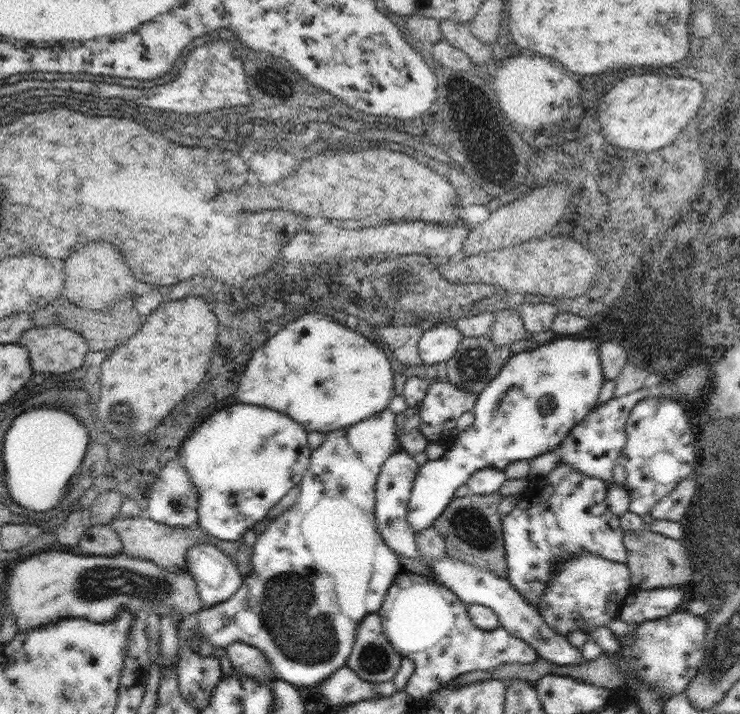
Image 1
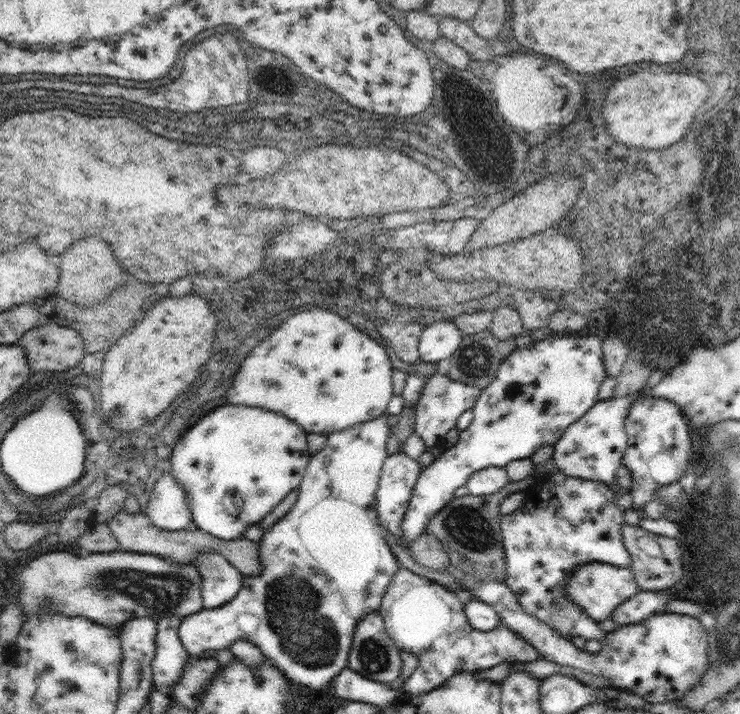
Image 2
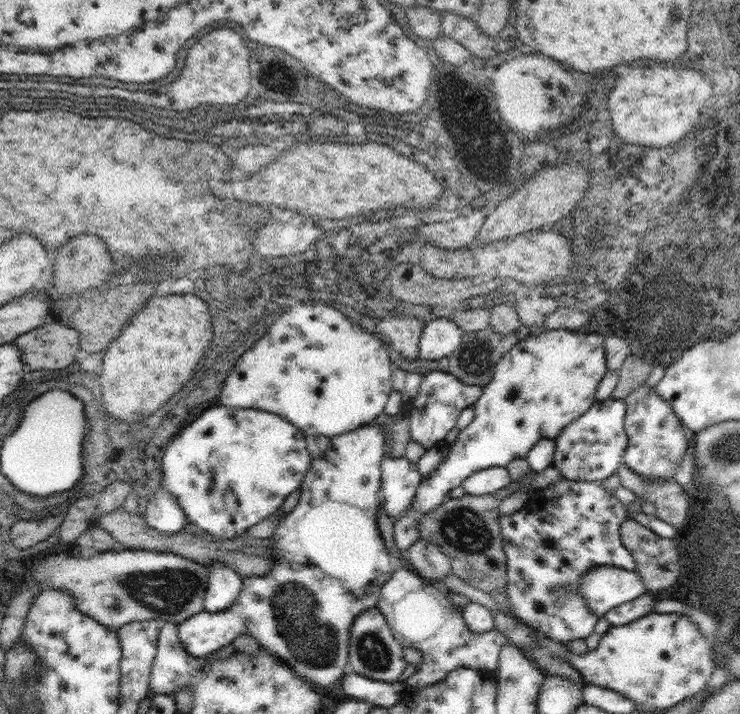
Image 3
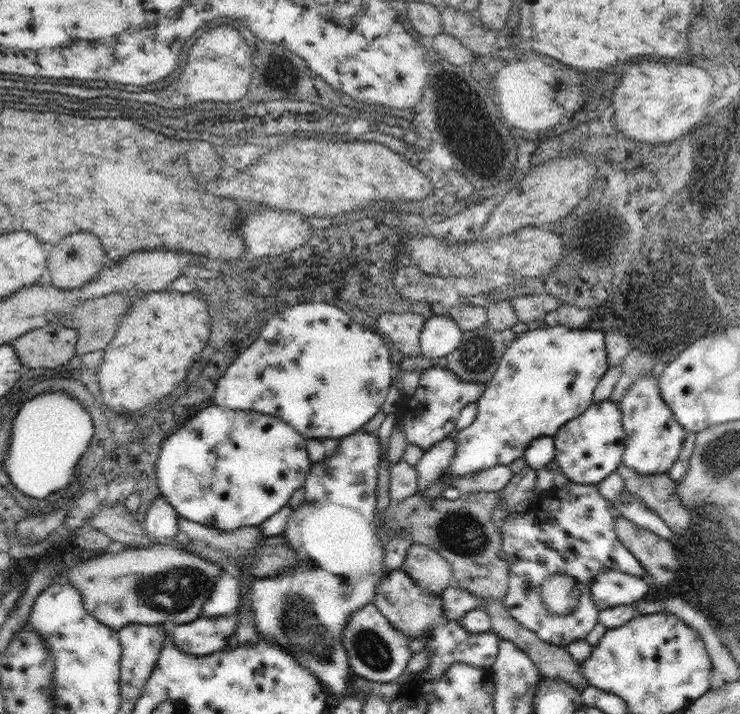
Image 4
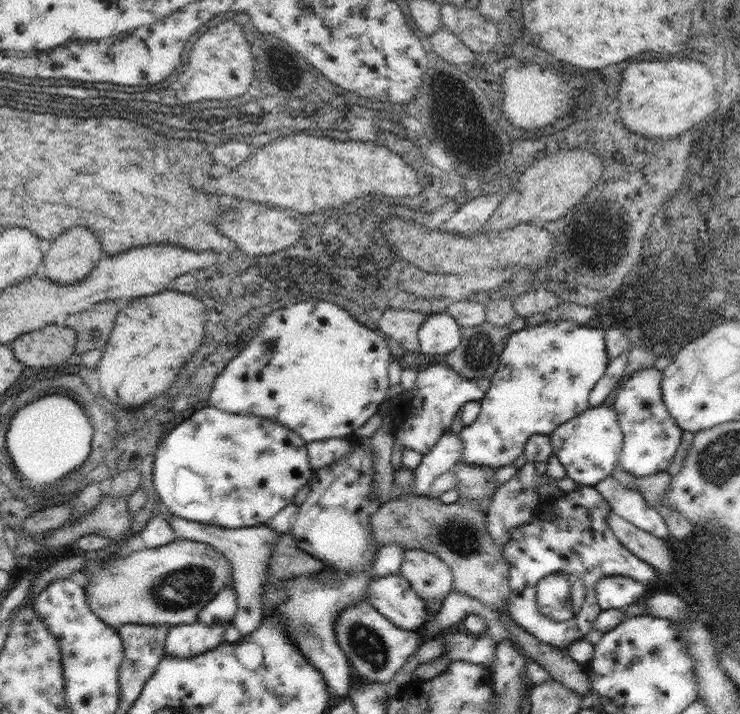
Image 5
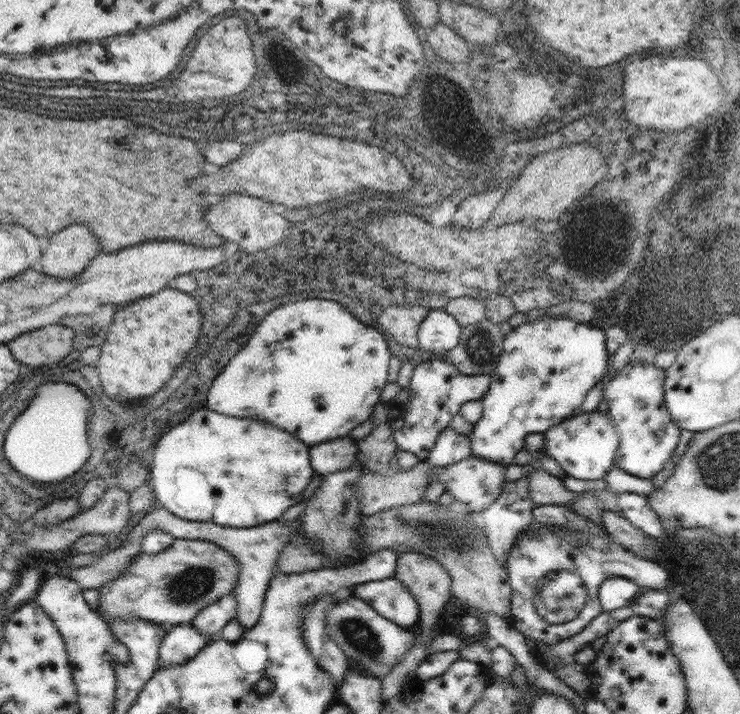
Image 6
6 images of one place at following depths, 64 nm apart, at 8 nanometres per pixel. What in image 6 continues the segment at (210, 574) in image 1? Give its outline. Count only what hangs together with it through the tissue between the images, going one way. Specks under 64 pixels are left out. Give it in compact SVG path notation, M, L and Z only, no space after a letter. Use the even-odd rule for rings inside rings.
M227 594L227 596L221 596L217 602L209 604L205 610L201 610L191 626L201 632L201 634L207 634L209 638L213 638L213 642L217 638L221 638L221 630L237 616L237 600L233 594Z

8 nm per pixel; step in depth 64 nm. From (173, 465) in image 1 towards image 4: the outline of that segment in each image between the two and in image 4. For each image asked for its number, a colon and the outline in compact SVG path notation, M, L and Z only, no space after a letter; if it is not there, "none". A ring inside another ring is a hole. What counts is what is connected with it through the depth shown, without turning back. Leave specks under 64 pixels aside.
2: M165 472L155 482L145 506L145 516L163 530L183 530L193 522L187 496L171 472Z
3: M163 482L153 492L153 496L149 496L147 510L143 514L145 514L143 520L161 534L177 534L179 530L185 528L187 522L185 514L177 506L175 496L165 488Z
4: M159 494L157 500L147 510L147 516L145 516L145 522L143 522L143 530L145 530L145 534L151 540L155 540L159 544L171 542L179 534L177 518L179 518L179 514Z

